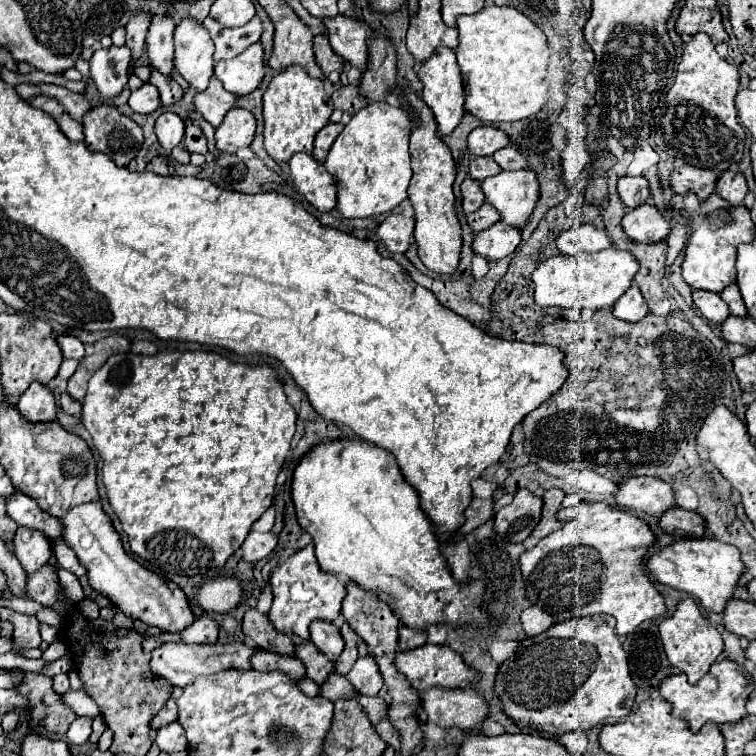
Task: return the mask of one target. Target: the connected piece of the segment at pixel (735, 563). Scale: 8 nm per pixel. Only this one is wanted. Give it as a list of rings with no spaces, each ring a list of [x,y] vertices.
[[[701,536],[701,538],[681,538],[661,552],[653,554],[647,560],[647,570],[655,580],[675,590],[683,590],[693,596],[707,612],[721,614],[727,602],[733,598],[735,588],[739,586],[739,578],[745,574],[745,564],[741,562],[741,554],[735,546],[725,544],[717,538]]]

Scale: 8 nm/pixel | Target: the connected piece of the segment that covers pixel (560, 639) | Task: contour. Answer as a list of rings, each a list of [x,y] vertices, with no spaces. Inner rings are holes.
[[[597,614],[559,622],[539,636],[525,638],[519,644],[517,660],[501,664],[495,680],[495,692],[503,702],[503,712],[519,726],[533,726],[557,736],[573,730],[591,730],[597,724],[625,718],[633,708],[637,686],[629,676],[627,654],[615,634],[613,616]]]

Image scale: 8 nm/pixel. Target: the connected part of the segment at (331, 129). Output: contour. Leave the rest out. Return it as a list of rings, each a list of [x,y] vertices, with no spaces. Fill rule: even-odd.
[[[327,124],[327,126],[317,134],[315,150],[313,150],[313,158],[315,158],[315,160],[325,162],[327,152],[331,150],[331,146],[333,146],[333,142],[337,140],[337,136],[341,134],[341,130],[343,130],[343,124]]]

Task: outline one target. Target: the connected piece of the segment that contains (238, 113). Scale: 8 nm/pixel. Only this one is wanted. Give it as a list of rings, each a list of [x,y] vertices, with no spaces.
[[[235,106],[233,110],[227,112],[221,128],[215,130],[215,140],[217,148],[227,154],[235,154],[241,146],[249,146],[255,138],[255,116],[245,110]]]

